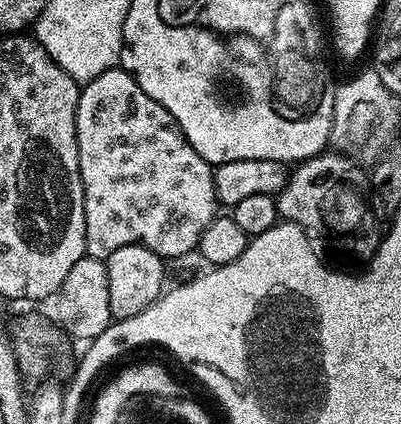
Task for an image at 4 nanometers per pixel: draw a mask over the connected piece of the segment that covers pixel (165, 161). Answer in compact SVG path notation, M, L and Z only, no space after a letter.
M127 71L100 73L78 92L76 105L76 145L80 161L80 181L84 185L84 233L86 254L105 261L124 245L152 249L163 261L178 259L197 248L204 229L219 214L214 167L188 145L172 113L164 109Z

